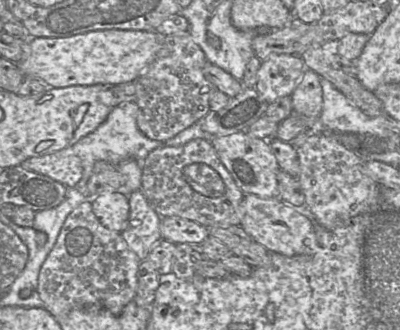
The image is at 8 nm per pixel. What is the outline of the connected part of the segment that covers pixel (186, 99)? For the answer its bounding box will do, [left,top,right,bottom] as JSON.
[135,31,216,142]

